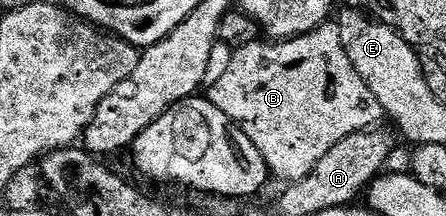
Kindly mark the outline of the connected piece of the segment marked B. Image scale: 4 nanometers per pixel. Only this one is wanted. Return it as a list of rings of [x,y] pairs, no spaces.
[[[337,24],[321,25],[318,29],[313,29],[311,33],[291,37],[289,41],[266,43],[270,45],[262,44],[245,45],[242,49],[233,50],[234,53],[228,71],[217,80],[214,86],[208,89],[208,99],[213,105],[220,107],[220,111],[224,111],[224,115],[228,115],[228,119],[242,129],[244,135],[248,135],[248,139],[252,139],[252,143],[256,143],[256,151],[260,151],[260,155],[264,155],[264,163],[270,168],[271,174],[275,178],[279,177],[282,183],[304,179],[304,175],[308,175],[312,171],[312,167],[316,167],[316,163],[320,163],[320,159],[324,159],[324,155],[328,155],[328,151],[332,151],[332,147],[336,147],[336,143],[340,143],[340,139],[344,139],[353,133],[373,129],[381,122],[378,120],[383,119],[384,112],[380,103],[377,102],[376,96],[372,95],[367,83],[364,83],[360,75],[357,74],[356,68],[348,59],[348,55],[345,54]]]

